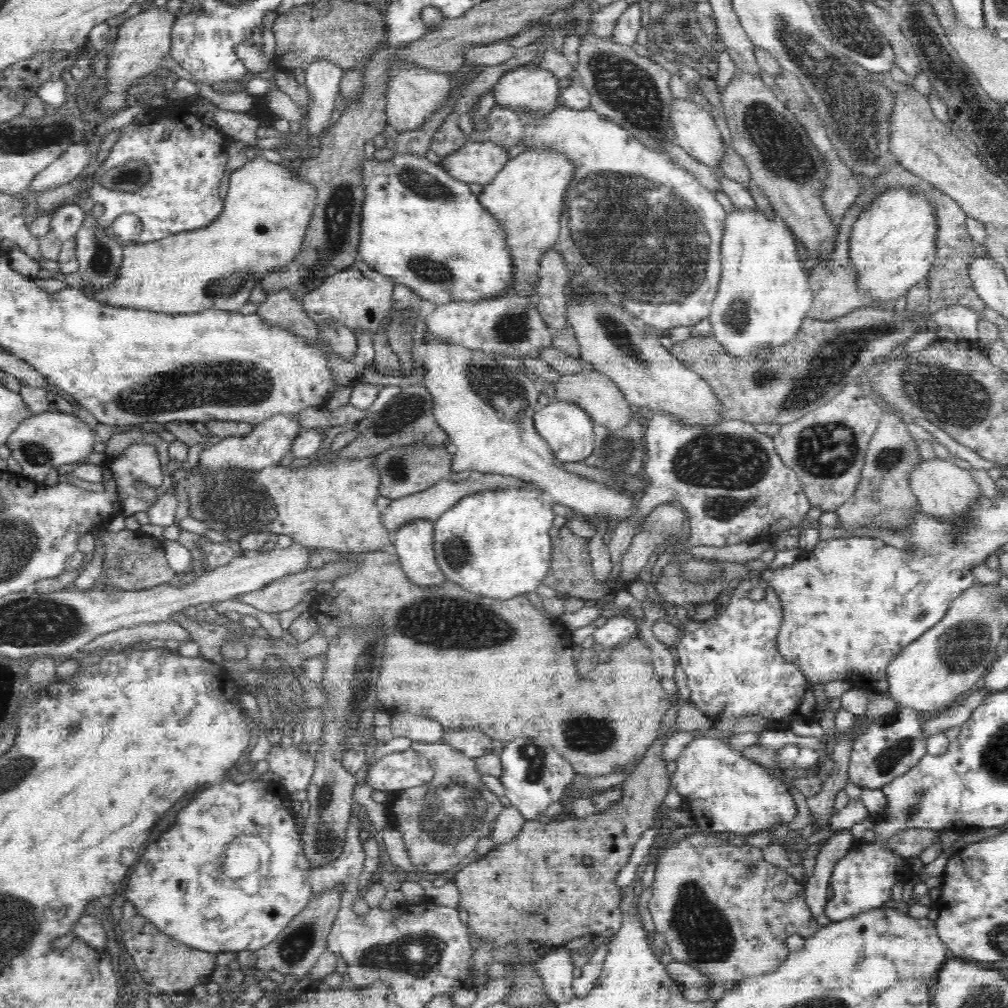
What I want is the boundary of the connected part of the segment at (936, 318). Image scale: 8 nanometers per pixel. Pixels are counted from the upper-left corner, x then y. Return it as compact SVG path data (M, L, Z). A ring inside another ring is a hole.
M954 305L933 312L932 322L937 328L948 328L955 332L962 343L977 343L978 321L981 319L970 307Z

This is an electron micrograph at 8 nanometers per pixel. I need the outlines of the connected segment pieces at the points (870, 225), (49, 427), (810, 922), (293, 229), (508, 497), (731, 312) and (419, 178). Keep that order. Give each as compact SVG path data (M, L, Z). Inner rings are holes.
M890 188L882 194L876 195L877 200L873 203L873 206L870 208L870 211L860 213L852 233L850 234L849 240L849 257L852 260L852 265L856 269L856 287L859 288L859 291L862 294L869 294L871 296L871 302L873 304L882 304L882 303L895 303L898 298L906 295L914 286L917 286L920 282L923 282L927 279L930 268L932 267L933 260L936 258L936 234L938 234L938 221L936 221L936 215L934 215L934 206L928 203L928 199L924 199L923 196L912 192L911 190L904 190L903 188Z
M52 409L45 413L31 414L23 420L8 437L5 446L10 448L12 458L22 466L22 474L37 485L42 485L50 468L90 458L88 454L94 452L94 434L76 415Z
M694 833L689 837L685 837L670 845L663 845L657 848L656 852L656 870L654 872L654 881L651 884L652 897L648 900L648 910L652 915L655 930L664 937L665 942L669 946L670 954L677 962L688 964L708 976L710 981L721 985L732 985L739 980L760 976L766 973L774 972L786 960L791 953L786 945L786 938L792 934L799 934L804 939L814 936L818 929L822 926L818 925L815 916L809 911L808 903L805 902L805 886L802 886L800 880L792 878L785 871L786 868L777 867L767 862L762 857L762 850L750 845L729 845L727 841L719 838L717 834L710 833Z
M264 156L246 162L229 177L224 209L213 224L150 243L127 243L123 248L122 266L116 282L110 287L87 289L92 298L118 308L136 308L166 314L190 314L210 309L236 311L246 304L252 289L264 276L286 268L300 252L316 208L316 189L302 177L292 178L286 167L268 161Z
M537 489L466 495L433 522L435 557L448 581L488 599L511 599L540 586L550 568L554 509Z
M732 210L724 222L721 250L721 280L712 302L709 316L712 336L728 355L751 358L762 346L775 349L793 339L813 305L813 292L809 286L809 273L798 257L796 239L791 229L780 218L766 216L760 210Z
M395 152L393 157L387 161L368 160L368 158L365 158L361 170L363 170L362 183L366 200L364 200L363 204L360 246L357 254L360 255L362 261L370 269L388 277L395 285L403 284L418 296L436 305L448 304L449 302L478 302L511 289L512 282L514 282L514 263L512 263L510 249L506 247L506 231L504 231L500 222L496 221L496 218L492 217L492 214L488 213L488 210L484 209L483 205L480 205L479 197L470 191L467 183L456 180L441 165L428 161L426 156L408 153L400 154Z

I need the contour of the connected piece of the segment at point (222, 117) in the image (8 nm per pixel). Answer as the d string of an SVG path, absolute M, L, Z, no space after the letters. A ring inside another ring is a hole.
M220 109L216 110L216 114L214 114L214 120L216 121L219 129L223 132L225 136L230 136L235 140L244 142L246 148L259 150L254 148L254 142L260 139L256 137L256 130L257 128L260 128L260 122L259 120L256 120L256 117L248 116L246 113L238 113L234 111Z

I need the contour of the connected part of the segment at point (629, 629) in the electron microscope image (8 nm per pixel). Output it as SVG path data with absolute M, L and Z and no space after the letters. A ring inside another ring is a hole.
M620 614L608 620L606 624L597 627L593 632L594 641L604 648L612 647L615 644L625 642L639 628L638 620L628 614Z

